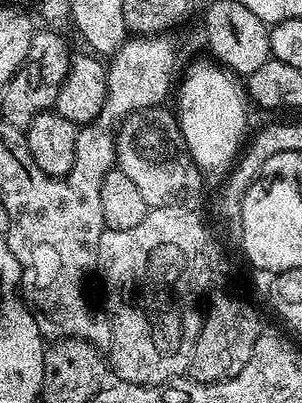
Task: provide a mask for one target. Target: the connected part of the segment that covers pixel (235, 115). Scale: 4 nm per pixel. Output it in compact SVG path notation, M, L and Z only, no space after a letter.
M211 64L196 65L189 71L188 78L180 85L180 109L178 108L180 130L186 139L186 147L204 171L233 164L234 158L245 144L244 128L248 125L249 106L246 104L246 93L241 82L239 85L235 81L237 78L227 68Z

